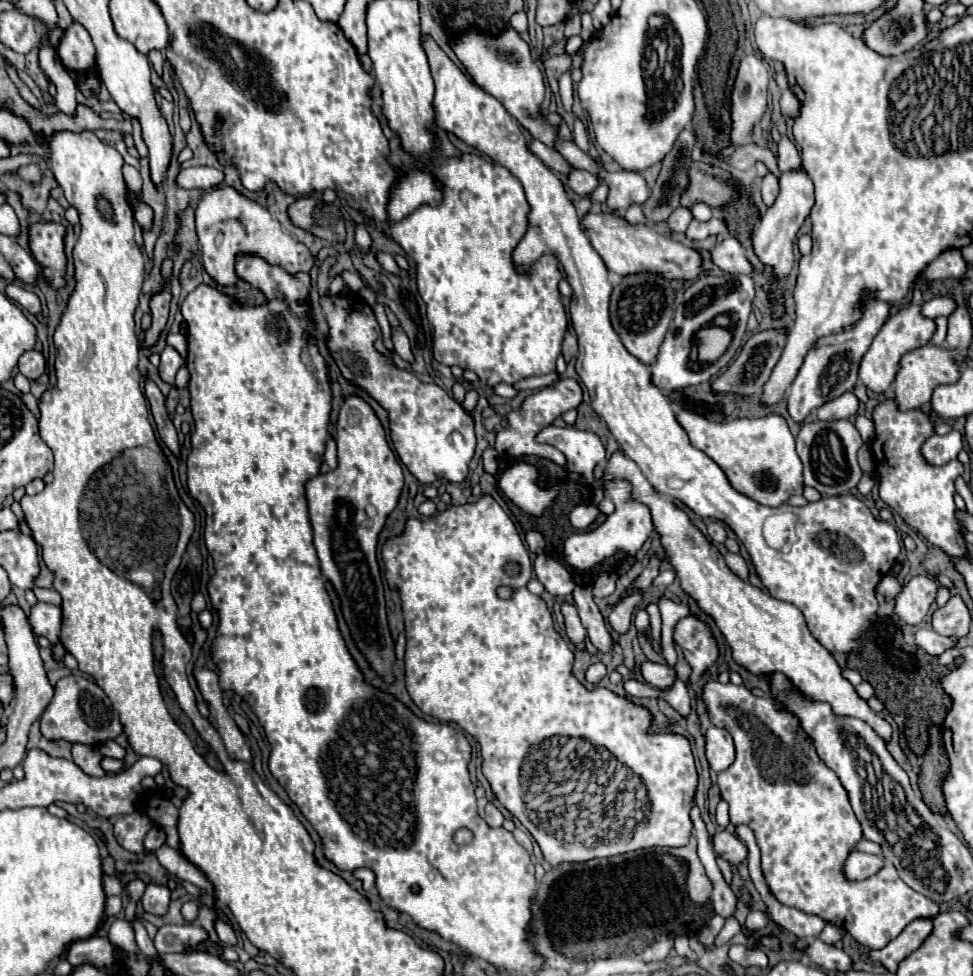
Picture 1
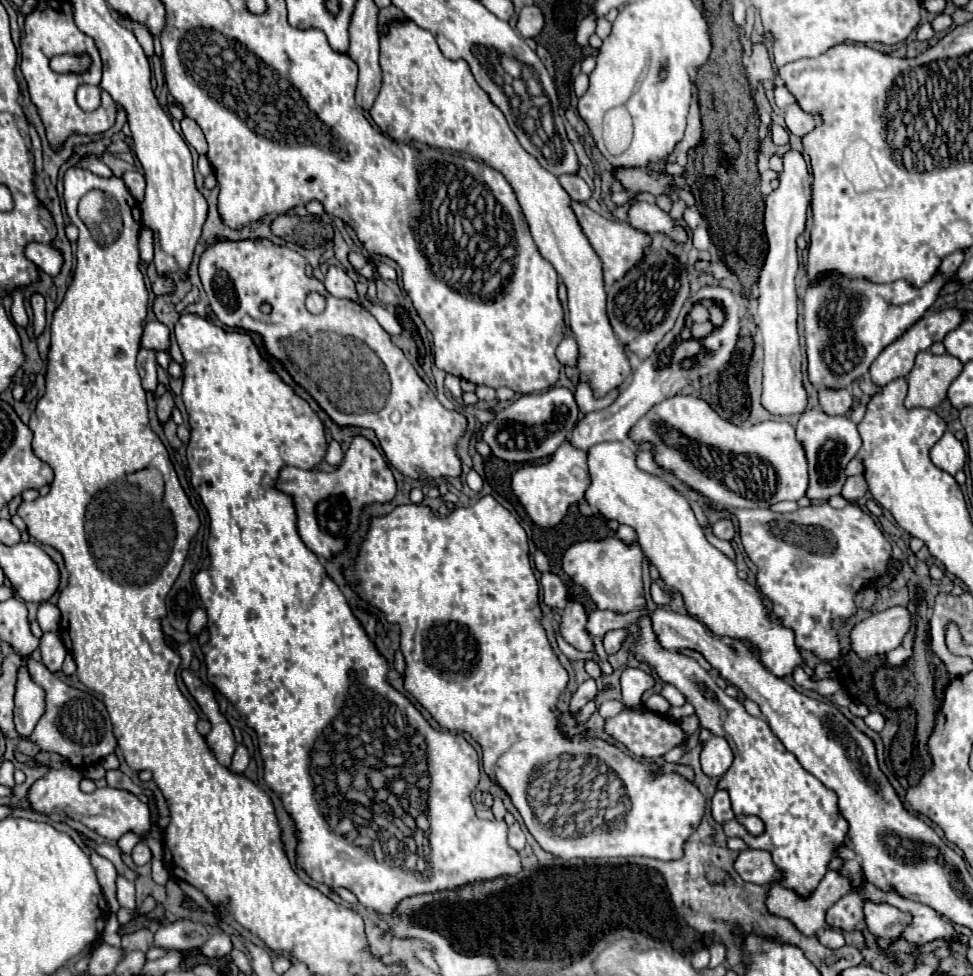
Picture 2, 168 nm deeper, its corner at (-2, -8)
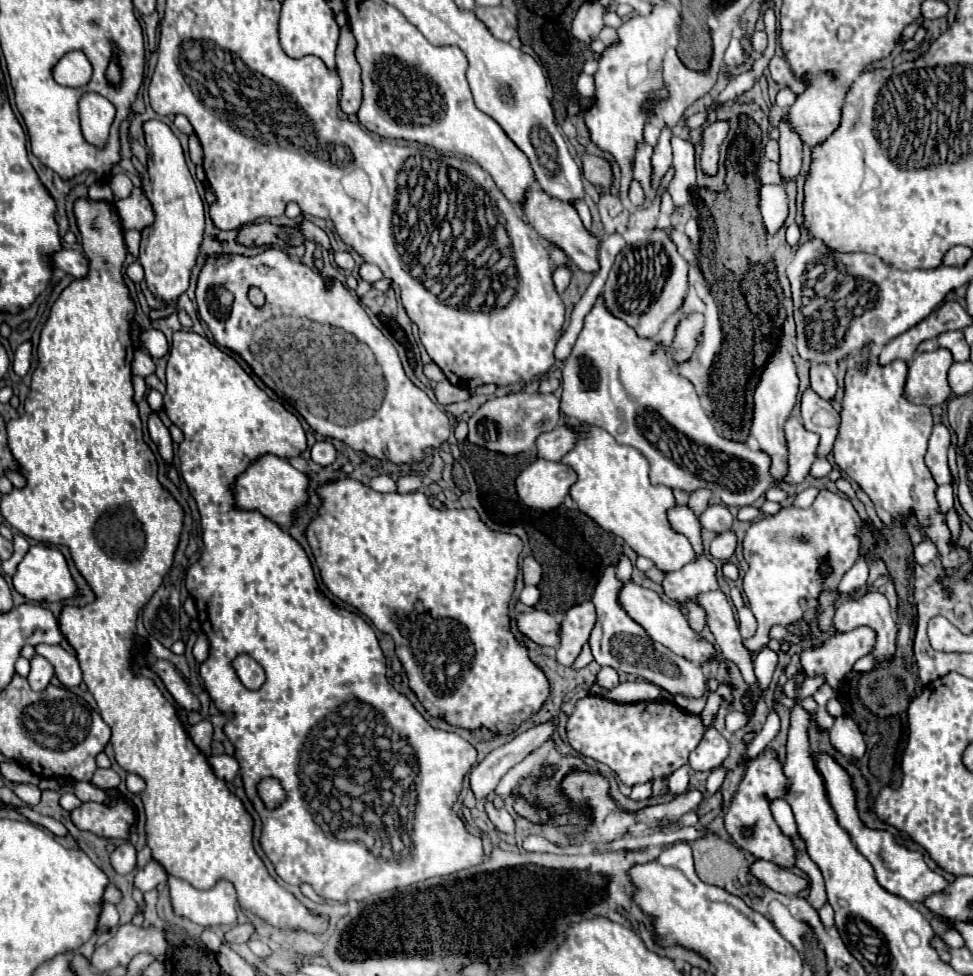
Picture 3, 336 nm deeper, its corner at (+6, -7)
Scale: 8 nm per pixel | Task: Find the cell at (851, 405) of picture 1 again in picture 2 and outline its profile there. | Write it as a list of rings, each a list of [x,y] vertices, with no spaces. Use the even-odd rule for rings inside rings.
[[[820,390],[820,408],[828,416],[844,416],[852,410],[852,394],[848,390]]]

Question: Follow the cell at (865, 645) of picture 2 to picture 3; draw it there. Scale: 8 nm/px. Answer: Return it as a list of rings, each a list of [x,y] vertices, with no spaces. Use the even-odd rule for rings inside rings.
[[[858,627],[848,633],[840,633],[828,639],[822,647],[800,653],[802,669],[808,677],[824,677],[826,685],[836,689],[852,665],[868,655],[874,645],[874,631],[868,627]]]

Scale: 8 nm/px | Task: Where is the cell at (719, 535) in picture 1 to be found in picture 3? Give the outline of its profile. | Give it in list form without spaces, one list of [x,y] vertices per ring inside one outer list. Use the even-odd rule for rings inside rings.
[[[718,503],[718,505],[708,505],[706,511],[700,515],[700,523],[706,531],[712,531],[712,533],[722,533],[722,531],[728,531],[732,529],[732,513],[728,511],[726,505]]]

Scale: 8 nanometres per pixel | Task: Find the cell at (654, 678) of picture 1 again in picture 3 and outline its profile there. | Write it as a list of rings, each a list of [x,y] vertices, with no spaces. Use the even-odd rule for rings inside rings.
[[[600,667],[596,673],[596,683],[604,689],[614,689],[618,685],[618,673],[612,667]]]

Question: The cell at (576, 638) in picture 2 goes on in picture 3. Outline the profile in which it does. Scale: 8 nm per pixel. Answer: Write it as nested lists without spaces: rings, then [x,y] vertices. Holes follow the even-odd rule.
[[[546,611],[518,613],[516,627],[522,635],[532,639],[536,645],[542,645],[542,647],[556,647],[558,645],[560,623]]]

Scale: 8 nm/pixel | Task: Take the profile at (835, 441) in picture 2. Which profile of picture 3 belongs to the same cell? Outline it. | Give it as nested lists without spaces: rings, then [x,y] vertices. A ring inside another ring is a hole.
[[[810,387],[802,393],[802,423],[808,431],[820,435],[818,455],[826,457],[836,441],[840,415],[838,411],[834,411],[830,401],[820,399],[820,395],[816,395]]]

